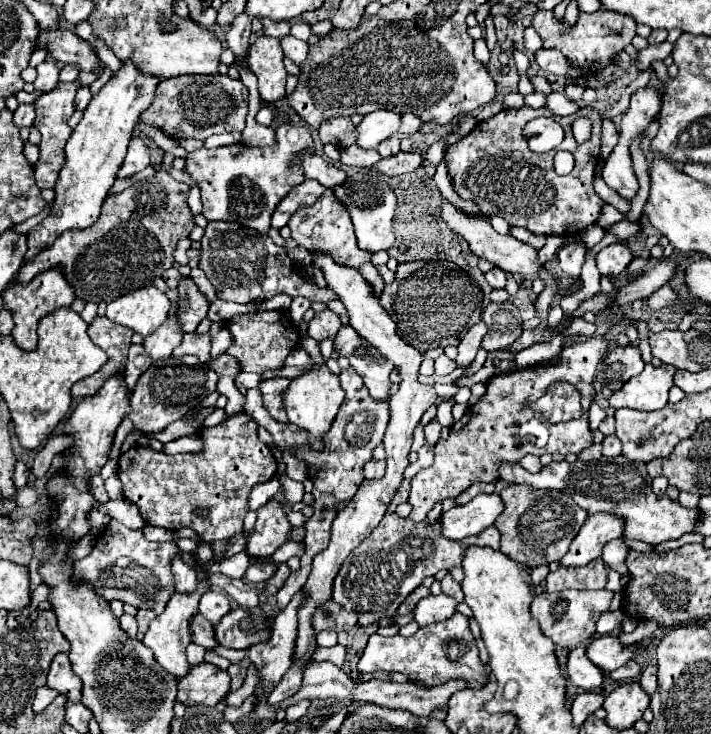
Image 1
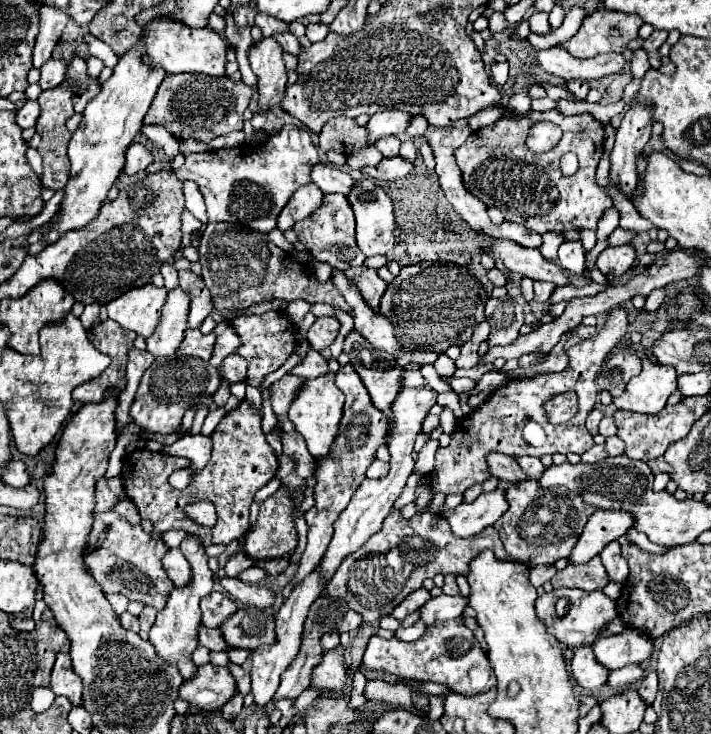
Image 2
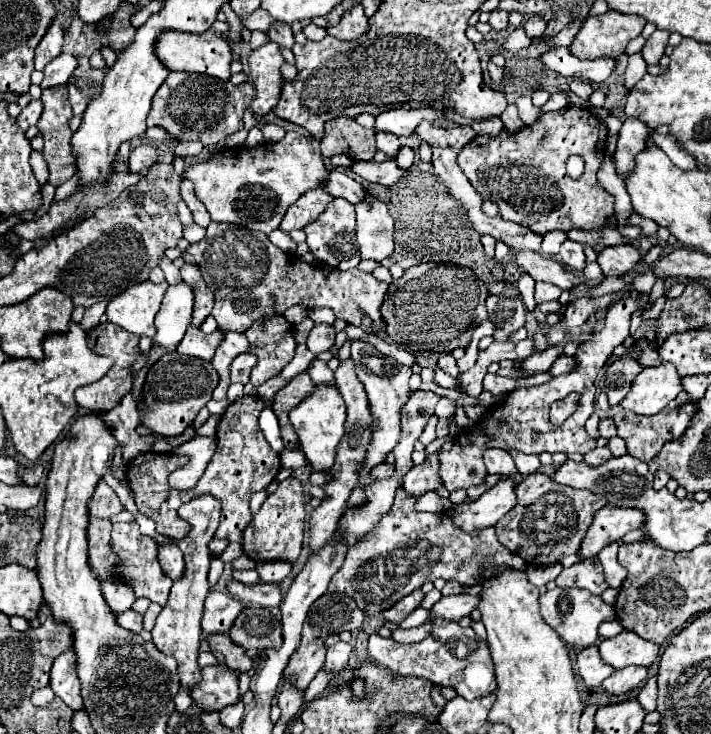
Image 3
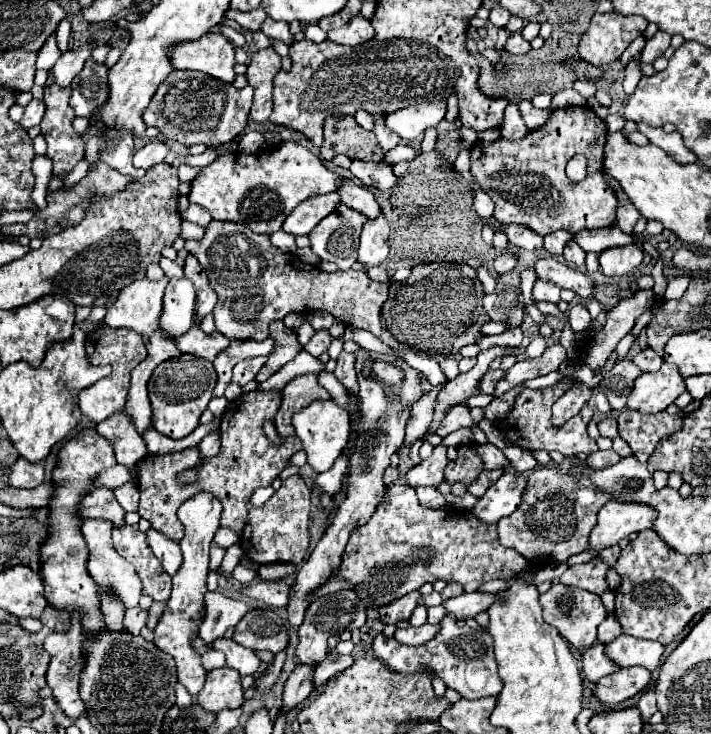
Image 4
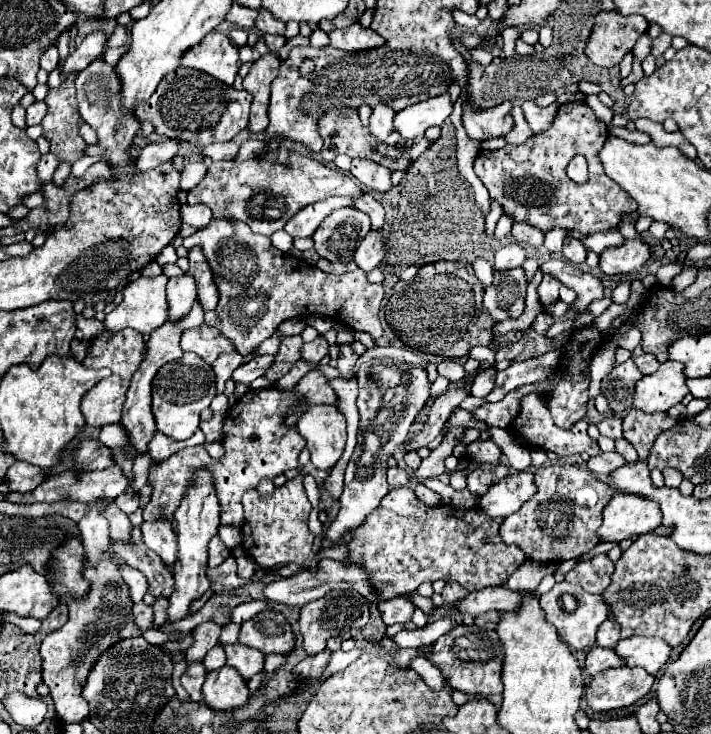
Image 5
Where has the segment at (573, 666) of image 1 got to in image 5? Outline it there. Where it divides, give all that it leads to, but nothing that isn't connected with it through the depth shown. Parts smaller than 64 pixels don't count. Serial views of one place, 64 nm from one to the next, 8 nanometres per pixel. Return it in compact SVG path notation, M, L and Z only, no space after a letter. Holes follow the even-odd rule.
M594 646L594 648L590 648L590 652L586 654L586 672L588 672L590 676L600 674L600 672L606 672L606 670L610 670L610 668L620 668L620 666L624 666L624 660L618 658L612 648Z

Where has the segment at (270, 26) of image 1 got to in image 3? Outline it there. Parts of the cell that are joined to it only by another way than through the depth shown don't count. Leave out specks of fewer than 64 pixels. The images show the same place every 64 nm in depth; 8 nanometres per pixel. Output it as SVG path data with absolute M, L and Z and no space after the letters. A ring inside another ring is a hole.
M258 8L252 16L244 18L242 22L244 22L244 26L246 26L248 30L262 30L262 32L266 32L266 34L268 34L270 26L272 26L276 20L274 20L274 18L270 18L270 14L266 14L266 10Z

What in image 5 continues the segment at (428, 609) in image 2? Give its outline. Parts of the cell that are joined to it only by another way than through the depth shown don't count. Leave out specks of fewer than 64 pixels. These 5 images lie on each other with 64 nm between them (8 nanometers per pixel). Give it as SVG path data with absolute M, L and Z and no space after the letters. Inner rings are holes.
M482 588L478 592L470 592L466 598L458 600L458 604L454 604L452 608L458 614L468 612L470 616L478 616L488 610L506 612L506 610L518 610L520 598L522 598L520 592L512 592L506 588Z

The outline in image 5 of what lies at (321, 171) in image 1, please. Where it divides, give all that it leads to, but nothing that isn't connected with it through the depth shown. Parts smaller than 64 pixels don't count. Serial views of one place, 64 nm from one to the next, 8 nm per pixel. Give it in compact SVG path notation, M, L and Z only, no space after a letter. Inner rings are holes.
M372 194L354 196L354 208L356 210L364 210L370 216L374 230L382 228L382 224L384 224L384 208L378 204L378 200L372 198Z

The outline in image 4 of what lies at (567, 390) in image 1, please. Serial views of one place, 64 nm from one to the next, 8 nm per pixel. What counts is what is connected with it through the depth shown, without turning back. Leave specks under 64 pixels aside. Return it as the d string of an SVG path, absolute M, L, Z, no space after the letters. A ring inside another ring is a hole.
M577 381L558 402L552 406L552 424L562 426L568 418L578 414L578 410L589 401L592 389L585 383Z

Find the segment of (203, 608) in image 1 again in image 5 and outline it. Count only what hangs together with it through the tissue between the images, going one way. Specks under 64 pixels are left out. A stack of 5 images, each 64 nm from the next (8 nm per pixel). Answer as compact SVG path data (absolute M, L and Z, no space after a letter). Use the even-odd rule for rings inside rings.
M258 600L258 602L244 602L244 604L238 604L236 608L230 610L230 622L236 622L236 624L242 624L244 620L252 618L254 614L258 614L260 610L266 608L266 602L264 600ZM214 620L200 624L194 630L194 644L186 650L186 658L194 660L194 662L200 662L204 658L204 654L218 644L220 632L222 632L222 626L216 624Z

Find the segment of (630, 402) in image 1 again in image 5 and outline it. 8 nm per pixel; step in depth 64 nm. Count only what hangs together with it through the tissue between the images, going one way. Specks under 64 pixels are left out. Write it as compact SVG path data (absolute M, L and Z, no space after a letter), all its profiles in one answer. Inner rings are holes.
M664 362L654 374L648 374L636 382L632 406L642 412L666 412L678 404L686 394L686 376L680 362Z

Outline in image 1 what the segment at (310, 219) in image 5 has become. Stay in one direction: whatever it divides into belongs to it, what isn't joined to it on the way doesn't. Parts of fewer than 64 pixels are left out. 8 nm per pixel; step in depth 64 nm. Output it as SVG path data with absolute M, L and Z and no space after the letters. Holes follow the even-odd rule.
M305 179L302 184L298 184L298 188L294 188L286 198L282 198L282 202L278 204L278 210L274 210L272 214L272 228L282 228L288 224L290 216L302 206L310 206L314 204L322 194L324 194L324 186L314 182L314 179Z

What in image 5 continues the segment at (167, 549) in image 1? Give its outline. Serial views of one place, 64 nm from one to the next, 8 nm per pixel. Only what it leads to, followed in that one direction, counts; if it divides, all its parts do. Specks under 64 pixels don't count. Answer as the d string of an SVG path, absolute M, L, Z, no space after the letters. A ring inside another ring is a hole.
M140 526L132 528L130 542L114 542L112 548L126 564L138 568L146 576L148 592L152 596L170 598L174 591L172 572L162 564L162 560L152 550L146 550Z

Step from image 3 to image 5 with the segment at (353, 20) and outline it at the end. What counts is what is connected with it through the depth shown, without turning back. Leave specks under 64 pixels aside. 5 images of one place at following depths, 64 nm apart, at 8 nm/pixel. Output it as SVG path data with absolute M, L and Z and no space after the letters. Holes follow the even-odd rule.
M360 22L342 30L334 30L328 36L330 36L330 46L340 50L350 50L350 52L370 50L384 44L382 36L378 36L372 28L364 28Z

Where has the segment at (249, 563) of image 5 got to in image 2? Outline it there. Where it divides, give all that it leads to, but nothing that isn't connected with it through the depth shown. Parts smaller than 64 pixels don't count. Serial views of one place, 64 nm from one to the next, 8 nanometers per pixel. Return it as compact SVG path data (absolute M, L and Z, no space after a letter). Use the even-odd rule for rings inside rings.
M250 566L248 570L244 570L240 576L238 576L242 582L250 582L250 584L258 584L258 582L264 582L268 578L266 570L258 568L258 566Z

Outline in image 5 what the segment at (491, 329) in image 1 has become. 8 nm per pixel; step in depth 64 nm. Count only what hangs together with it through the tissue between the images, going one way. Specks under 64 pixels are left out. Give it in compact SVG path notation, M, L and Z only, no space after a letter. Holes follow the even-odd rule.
M514 268L514 270L494 270L494 282L490 288L484 290L484 306L486 310L494 316L494 320L516 320L522 312L524 312L524 296L526 296L526 276L522 268Z

